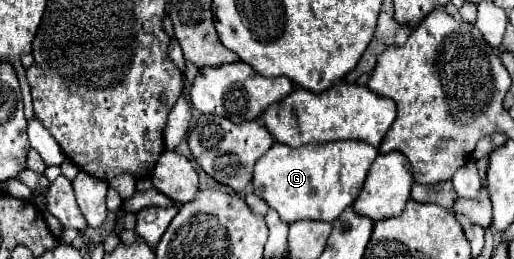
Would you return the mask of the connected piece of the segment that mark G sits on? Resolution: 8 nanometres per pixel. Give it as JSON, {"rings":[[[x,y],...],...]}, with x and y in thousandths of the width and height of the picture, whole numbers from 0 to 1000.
{"rings":[[[646,544],[646,552],[611,552],[611,560],[588,560],[588,568],[560,568],[549,552],[533,552],[529,575],[510,598],[494,645],[494,737],[506,753],[549,853],[572,861],[572,853],[650,853],[661,838],[661,822],[689,784],[696,761],[708,691],[716,676],[720,637],[728,629],[735,598],[735,575],[728,575],[716,552],[704,544]]]}

